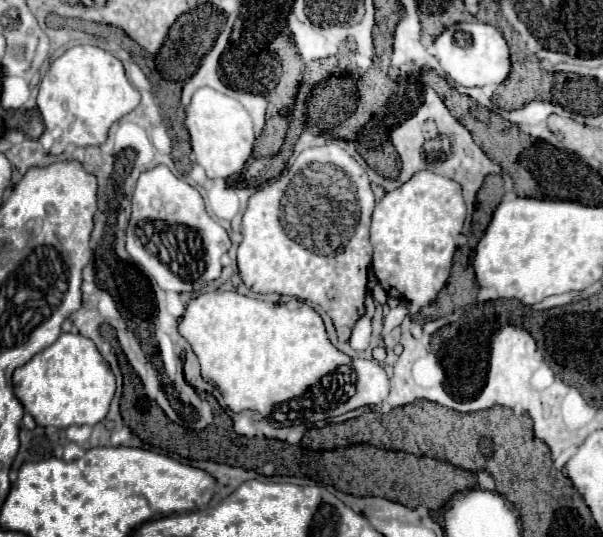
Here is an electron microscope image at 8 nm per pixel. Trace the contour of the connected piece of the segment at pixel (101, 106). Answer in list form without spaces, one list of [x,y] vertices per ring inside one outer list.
[[[72,46],[56,58],[44,74],[38,90],[38,110],[48,130],[62,128],[62,136],[48,150],[62,154],[68,146],[100,146],[106,142],[110,126],[140,104],[140,92],[128,82],[118,58],[98,46]]]

